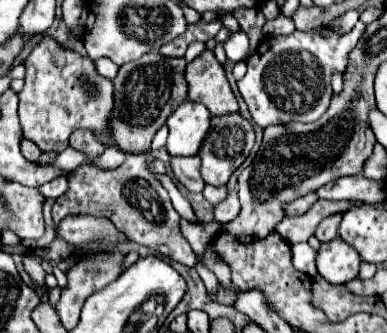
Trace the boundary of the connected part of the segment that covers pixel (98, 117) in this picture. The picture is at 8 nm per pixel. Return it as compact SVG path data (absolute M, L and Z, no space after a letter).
M44 37L24 65L26 77L24 89L18 93L18 115L26 139L34 141L44 153L60 153L76 129L108 135L114 109L114 83L96 71L90 57L62 49L52 37Z

